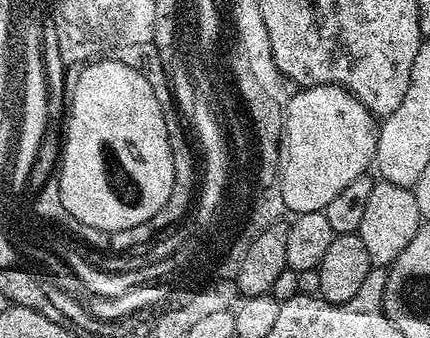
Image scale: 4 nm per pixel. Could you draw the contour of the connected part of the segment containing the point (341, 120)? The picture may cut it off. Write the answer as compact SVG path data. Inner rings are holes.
M326 84L325 86L313 86L312 88L299 88L296 91L296 96L293 95L286 101L287 113L284 118L284 138L282 145L279 148L281 154L281 198L288 206L289 213L298 214L301 212L322 212L324 208L329 206L329 202L338 192L349 186L349 182L353 182L353 178L364 175L372 167L375 159L375 137L377 135L377 120L372 116L371 111L363 105L358 98L351 92L346 92L343 88L339 88L335 84Z

